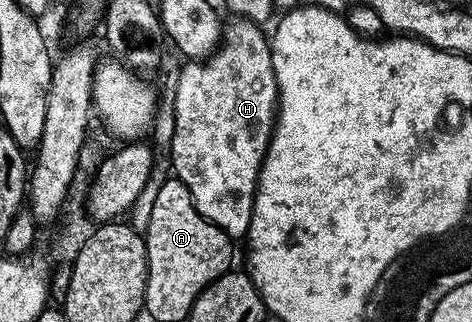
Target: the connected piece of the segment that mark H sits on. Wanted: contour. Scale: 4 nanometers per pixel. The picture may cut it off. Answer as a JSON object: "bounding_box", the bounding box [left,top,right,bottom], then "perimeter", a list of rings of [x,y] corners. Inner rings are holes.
{"bounding_box":[170,18,278,241],"perimeter":[[[231,18],[222,28],[221,42],[201,61],[181,64],[176,88],[175,132],[170,161],[173,174],[192,193],[192,201],[209,223],[217,225],[231,241],[245,236],[250,229],[258,170],[266,156],[274,120],[278,114],[278,82],[272,65],[270,39],[259,24],[244,18]]]}

